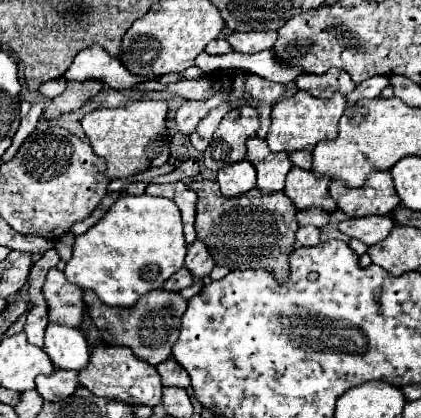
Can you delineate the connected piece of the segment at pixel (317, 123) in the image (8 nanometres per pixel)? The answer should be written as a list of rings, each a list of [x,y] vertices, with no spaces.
[[[299,90],[291,98],[283,98],[273,106],[271,114],[271,128],[267,132],[267,144],[273,152],[295,152],[295,150],[313,150],[313,146],[321,140],[337,138],[337,122],[343,116],[345,98],[341,94],[333,94],[329,100],[313,98]]]

